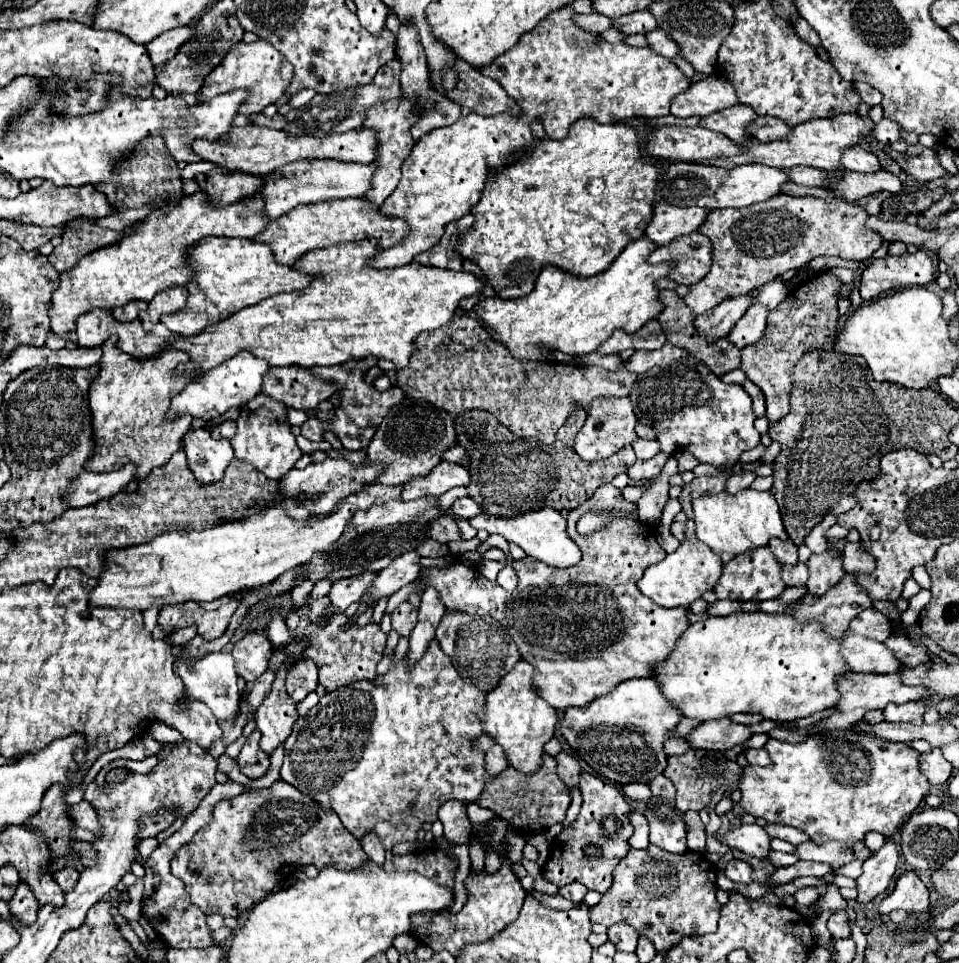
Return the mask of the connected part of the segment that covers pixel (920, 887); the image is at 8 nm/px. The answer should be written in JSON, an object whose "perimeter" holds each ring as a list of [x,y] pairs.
{"perimeter":[[[913,870],[899,876],[895,890],[881,902],[879,912],[889,914],[899,908],[907,910],[909,914],[929,908],[929,890]]]}

